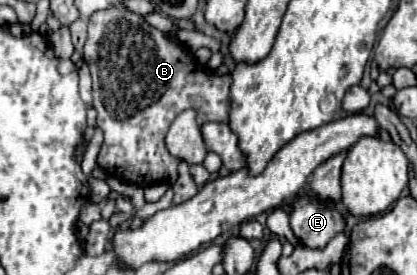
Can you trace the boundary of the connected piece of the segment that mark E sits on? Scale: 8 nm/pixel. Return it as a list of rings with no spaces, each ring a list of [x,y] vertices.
[[[302,190],[302,194],[298,194],[292,200],[290,228],[294,230],[294,234],[302,246],[308,246],[312,250],[322,250],[336,234],[344,232],[346,220],[344,220],[344,214],[336,208],[334,200],[320,200],[310,190]]]

